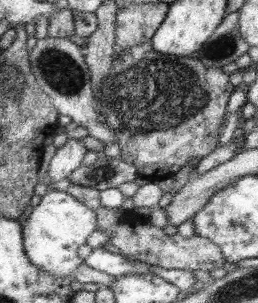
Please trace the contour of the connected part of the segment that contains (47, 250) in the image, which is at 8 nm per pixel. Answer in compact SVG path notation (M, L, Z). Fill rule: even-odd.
M61 187L49 190L34 207L29 217L22 221L24 233L24 248L29 261L50 275L66 277L74 273L84 263L77 250L87 242L87 238L95 232L98 225L95 211L87 208L74 196Z

